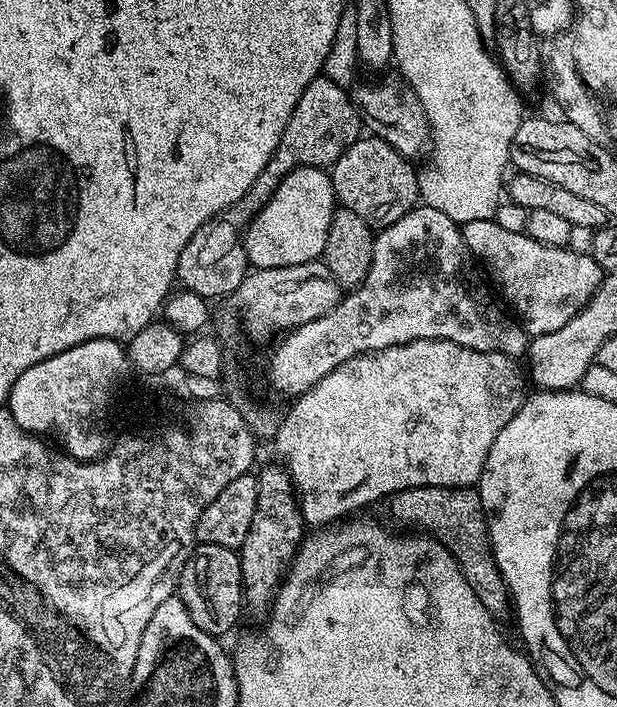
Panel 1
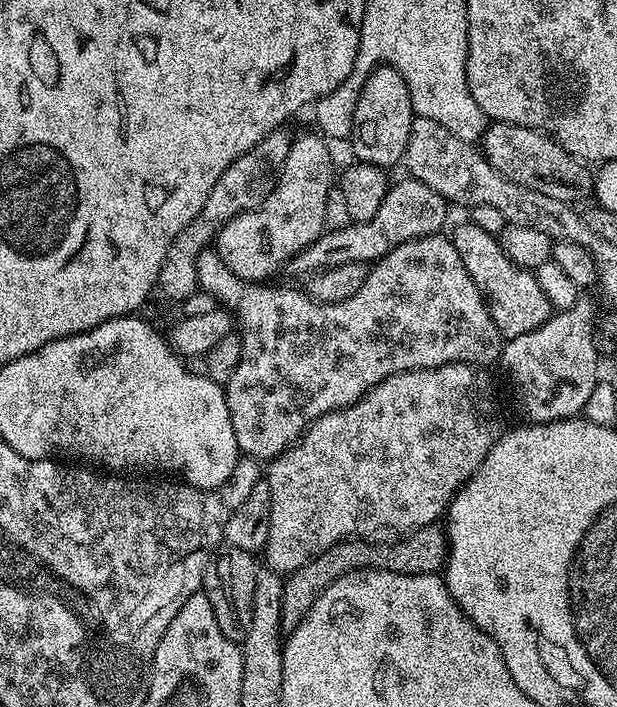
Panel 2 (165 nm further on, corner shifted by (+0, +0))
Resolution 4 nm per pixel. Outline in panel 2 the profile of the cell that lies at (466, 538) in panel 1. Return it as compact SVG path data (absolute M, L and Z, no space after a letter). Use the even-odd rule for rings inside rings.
M443 527L420 528L397 540L400 540L397 544L376 544L380 542L369 542L364 538L339 540L334 546L330 546L330 550L310 558L306 566L298 566L298 570L287 573L282 590L281 629L291 630L298 627L302 618L310 614L320 593L325 592L333 582L350 572L381 568L398 574L430 574L439 573L443 569L448 558L448 538Z

